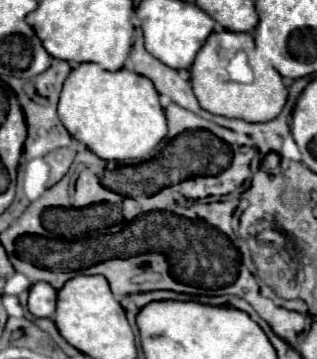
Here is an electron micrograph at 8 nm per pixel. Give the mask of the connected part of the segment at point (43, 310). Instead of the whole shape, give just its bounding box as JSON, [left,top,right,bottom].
[27,283,57,317]

